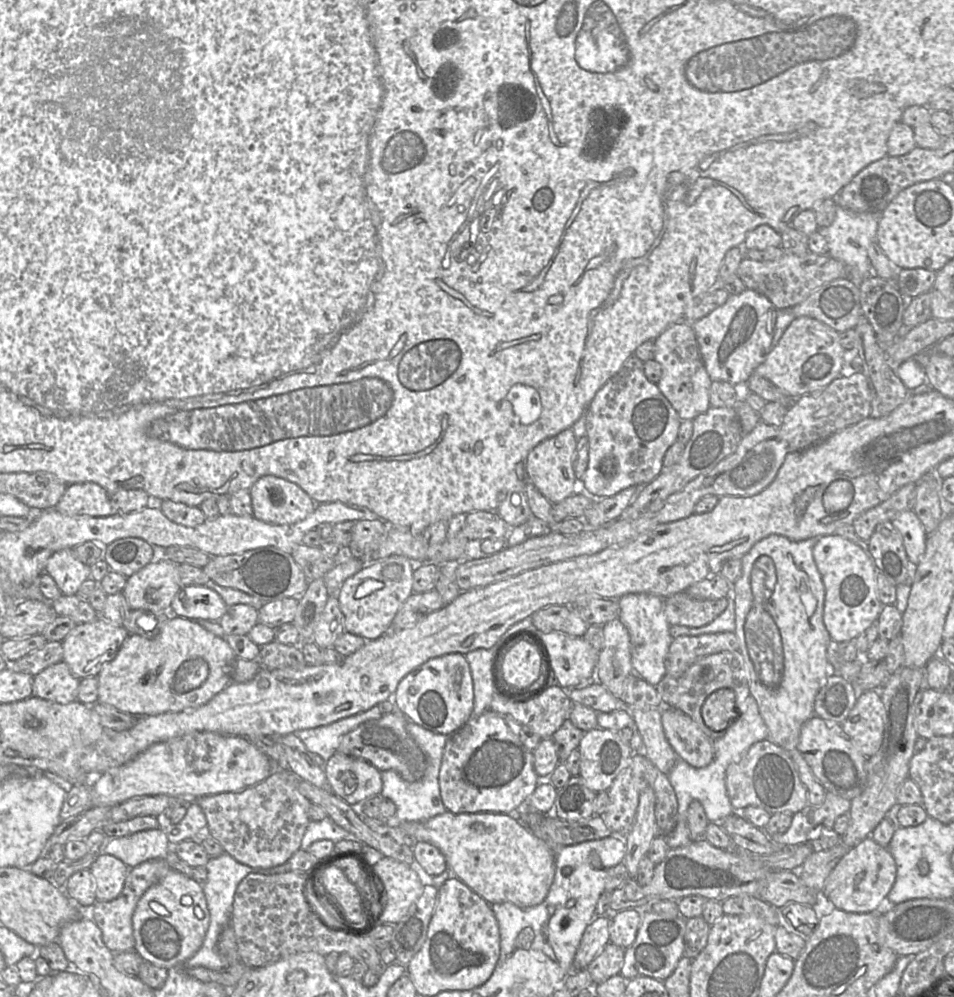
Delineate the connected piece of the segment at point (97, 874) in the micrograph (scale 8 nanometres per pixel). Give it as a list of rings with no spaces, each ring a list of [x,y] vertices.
[[[99,855],[89,869],[95,883],[96,899],[111,901],[117,898],[123,890],[129,869],[113,855]]]

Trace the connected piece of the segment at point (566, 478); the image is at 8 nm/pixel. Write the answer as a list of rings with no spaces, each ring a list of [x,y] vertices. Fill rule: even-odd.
[[[567,428],[557,435],[550,437],[528,454],[526,460],[527,480],[552,504],[559,503],[567,497],[578,493],[573,460],[576,451],[577,438],[571,428]]]

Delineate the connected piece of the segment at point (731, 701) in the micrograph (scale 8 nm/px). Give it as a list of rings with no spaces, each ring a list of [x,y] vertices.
[[[722,688],[713,692],[705,700],[701,713],[704,722],[713,731],[726,730],[730,722],[739,716],[734,691]]]

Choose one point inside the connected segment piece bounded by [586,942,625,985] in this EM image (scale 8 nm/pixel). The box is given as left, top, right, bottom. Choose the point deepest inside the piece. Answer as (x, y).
(609, 961)

